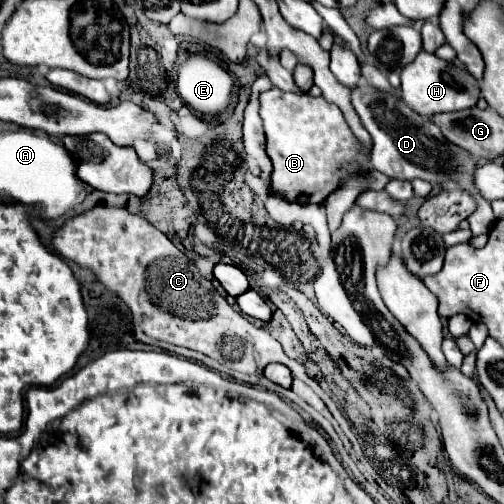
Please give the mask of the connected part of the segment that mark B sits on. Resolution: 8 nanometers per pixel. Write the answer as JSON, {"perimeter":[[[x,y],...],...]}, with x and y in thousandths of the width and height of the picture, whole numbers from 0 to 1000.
{"perimeter":[[[538,175],[530,183],[514,187],[514,230],[522,238],[526,270],[530,270],[530,310],[542,321],[542,345],[538,345],[538,369],[546,381],[565,385],[573,401],[589,405],[637,405],[657,381],[673,373],[677,361],[692,357],[700,345],[720,345],[736,337],[732,329],[732,306],[712,302],[712,286],[704,270],[696,266],[677,218],[649,202],[645,194],[621,194],[613,187],[581,187],[562,183],[550,175]]]}

